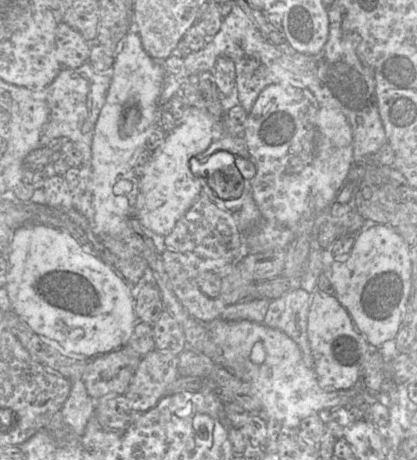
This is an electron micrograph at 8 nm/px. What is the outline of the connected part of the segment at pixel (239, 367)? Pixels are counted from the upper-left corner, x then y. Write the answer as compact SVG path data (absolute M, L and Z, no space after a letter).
M221 318L207 326L222 350L225 368L250 384L260 401L263 416L279 426L297 428L305 417L345 407L359 392L366 391L357 382L345 390L327 391L320 387L314 367L304 363L300 347L281 330L249 320L225 321Z

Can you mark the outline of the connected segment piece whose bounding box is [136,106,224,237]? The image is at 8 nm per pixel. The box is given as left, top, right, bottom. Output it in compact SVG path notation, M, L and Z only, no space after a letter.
M190 106L183 119L177 122L176 127L167 133L165 141L151 153L151 158L145 167L144 174L139 178L139 195L136 201L136 215L143 228L159 236L165 237L171 233L177 221L194 204L202 192L199 177L191 171L190 160L193 157L203 160L207 155L201 155L213 140L222 135L224 131L223 122L214 119L208 112Z

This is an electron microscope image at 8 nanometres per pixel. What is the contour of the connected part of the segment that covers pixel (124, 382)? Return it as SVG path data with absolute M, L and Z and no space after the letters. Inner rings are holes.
M127 345L91 358L81 379L89 396L97 401L106 395L124 395L141 358Z

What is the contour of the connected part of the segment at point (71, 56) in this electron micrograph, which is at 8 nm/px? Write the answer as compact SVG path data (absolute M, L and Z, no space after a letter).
M63 21L57 25L56 44L61 68L78 68L88 62L91 43Z

